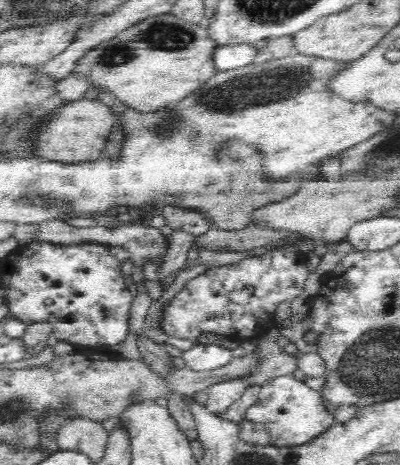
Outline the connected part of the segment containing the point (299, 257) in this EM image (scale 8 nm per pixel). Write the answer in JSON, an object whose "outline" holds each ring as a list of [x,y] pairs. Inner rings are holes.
{"outline":[[[268,249],[260,256],[252,256],[224,266],[212,267],[204,274],[190,280],[185,288],[168,301],[161,318],[161,329],[166,335],[196,340],[201,333],[225,335],[239,343],[266,335],[275,325],[274,314],[279,304],[292,303],[306,288],[310,270],[306,266],[306,255],[302,252],[289,252],[284,249]]]}

